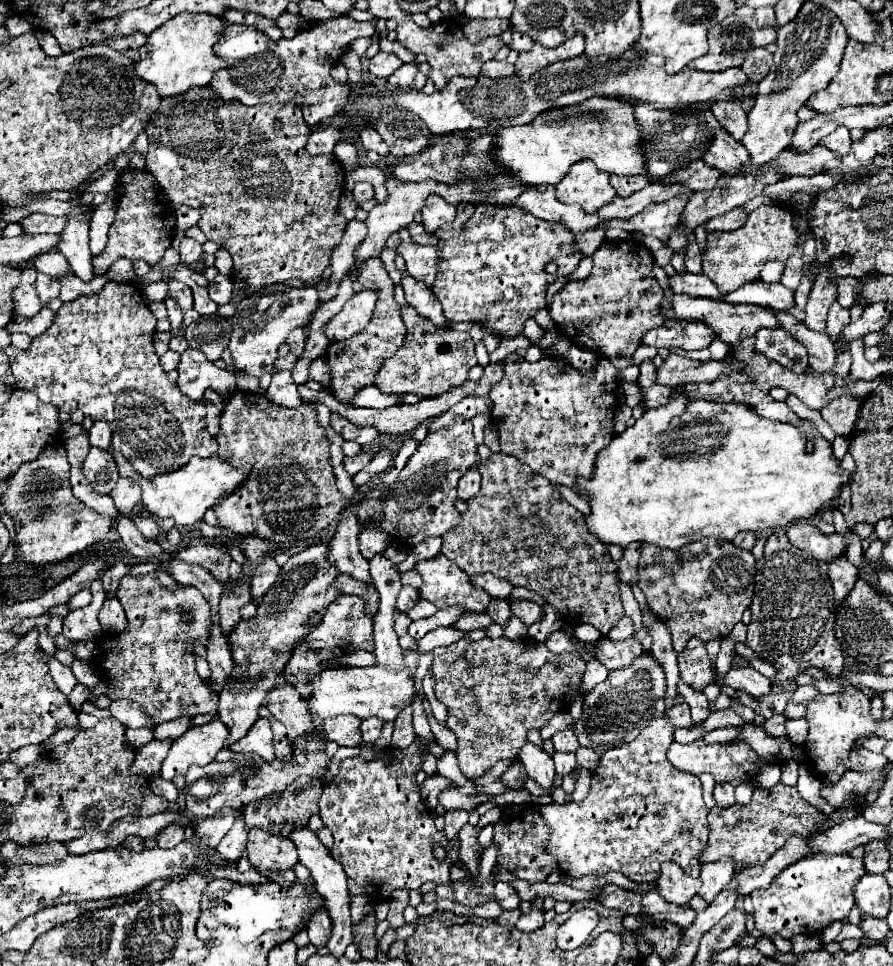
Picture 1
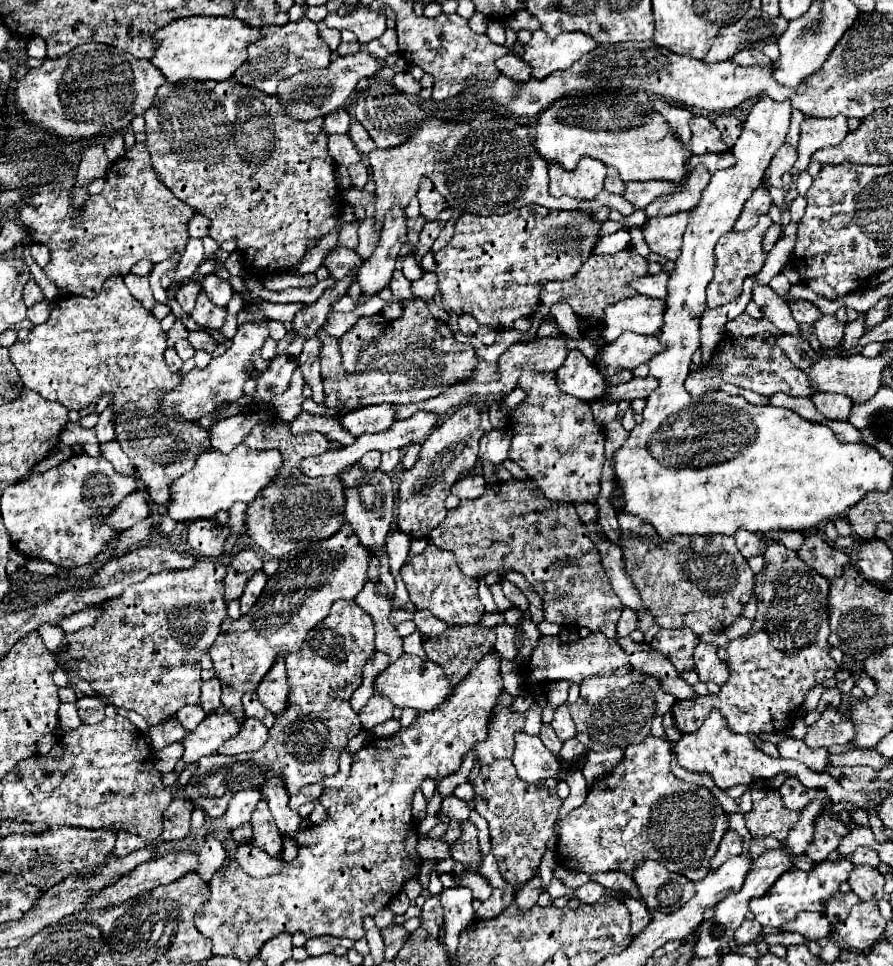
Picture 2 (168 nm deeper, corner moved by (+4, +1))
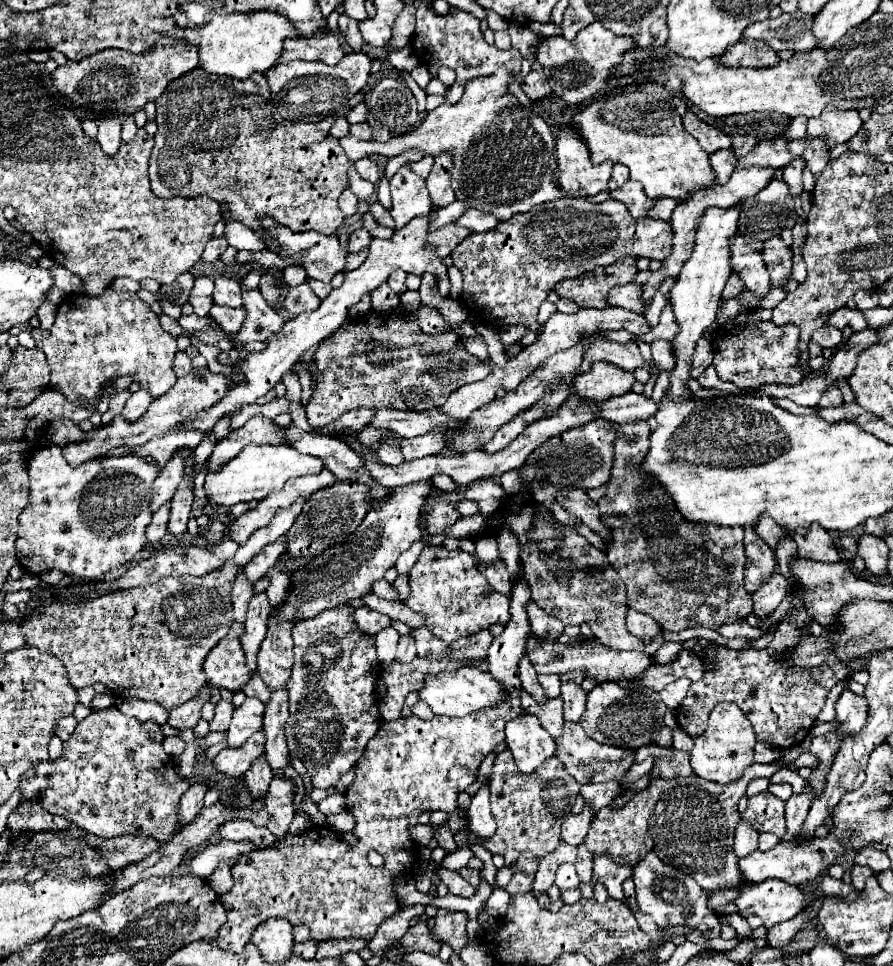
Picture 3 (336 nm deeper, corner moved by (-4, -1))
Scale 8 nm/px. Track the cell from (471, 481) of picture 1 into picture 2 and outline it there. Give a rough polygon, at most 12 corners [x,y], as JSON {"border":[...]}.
{"border":[[466,476],[452,486],[460,500],[484,492],[484,476]]}

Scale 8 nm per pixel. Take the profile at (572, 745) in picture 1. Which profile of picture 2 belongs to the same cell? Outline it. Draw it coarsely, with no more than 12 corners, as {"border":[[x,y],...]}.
{"border":[[566,704],[554,710],[552,728],[564,742],[576,734]]}

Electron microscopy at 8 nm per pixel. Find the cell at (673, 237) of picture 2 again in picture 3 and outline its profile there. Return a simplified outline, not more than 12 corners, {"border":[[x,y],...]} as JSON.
{"border":[[562,196],[450,254],[492,328],[536,328],[564,278],[664,260],[672,224]]}

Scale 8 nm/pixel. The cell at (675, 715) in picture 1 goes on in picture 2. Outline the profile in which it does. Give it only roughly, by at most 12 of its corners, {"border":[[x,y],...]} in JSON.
{"border":[[780,542],[756,576],[752,634],[718,696],[676,700],[696,732],[784,732],[834,678],[828,580]]}

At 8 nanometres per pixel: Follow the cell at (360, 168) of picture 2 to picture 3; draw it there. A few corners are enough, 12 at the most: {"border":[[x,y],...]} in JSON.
{"border":[[362,158],[356,166],[364,180],[378,184],[380,170],[374,160]]}

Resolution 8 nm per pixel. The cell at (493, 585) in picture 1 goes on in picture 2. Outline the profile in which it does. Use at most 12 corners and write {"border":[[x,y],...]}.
{"border":[[502,580],[502,590],[520,612],[528,610],[528,598],[512,584]]}

